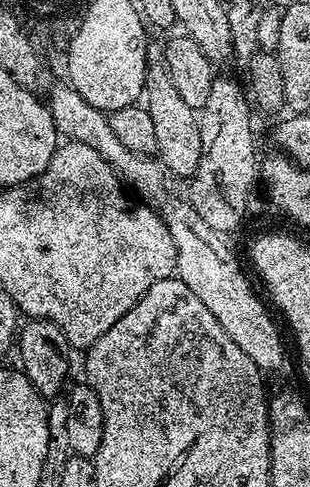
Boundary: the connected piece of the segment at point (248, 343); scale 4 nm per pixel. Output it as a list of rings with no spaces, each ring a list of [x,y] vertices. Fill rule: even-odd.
[[[68,83],[54,84],[48,92],[47,104],[58,134],[65,141],[84,143],[94,151],[99,151],[99,155],[107,159],[107,163],[117,172],[122,182],[163,219],[167,231],[171,231],[171,239],[177,252],[175,276],[187,283],[191,291],[195,291],[207,311],[211,311],[211,315],[219,319],[219,327],[223,327],[223,331],[231,335],[231,340],[251,358],[251,363],[255,363],[263,371],[279,368],[285,361],[285,345],[281,342],[281,333],[277,330],[272,315],[269,314],[270,306],[261,302],[260,295],[245,278],[236,255],[225,242],[226,238],[209,227],[189,201],[180,196],[177,198],[169,190],[170,174],[156,156],[136,153],[119,143],[118,136],[111,131],[109,113],[106,110],[91,107],[91,103],[87,103],[87,99],[83,99],[83,95],[79,95],[79,91],[75,91]]]

